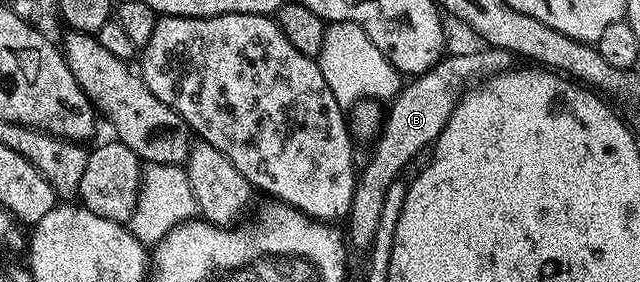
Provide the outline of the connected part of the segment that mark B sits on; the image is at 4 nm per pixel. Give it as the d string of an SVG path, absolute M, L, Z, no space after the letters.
M485 46L483 50L464 51L461 55L450 56L449 54L441 58L440 62L429 71L409 78L401 86L395 99L391 100L389 107L392 108L389 111L387 109L383 116L380 133L374 143L376 152L369 157L365 167L363 164L359 172L352 198L352 208L348 211L346 237L355 250L357 247L358 250L367 252L371 248L374 233L378 233L378 221L382 217L382 201L386 201L386 193L390 185L403 176L400 174L403 173L404 166L423 147L428 149L435 144L442 129L446 129L446 121L450 121L450 113L460 102L466 88L485 77L507 71L513 66L512 53L489 46Z

